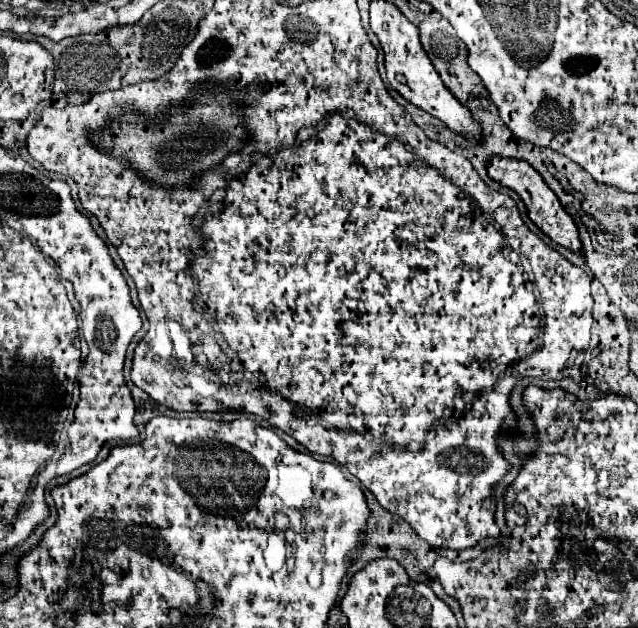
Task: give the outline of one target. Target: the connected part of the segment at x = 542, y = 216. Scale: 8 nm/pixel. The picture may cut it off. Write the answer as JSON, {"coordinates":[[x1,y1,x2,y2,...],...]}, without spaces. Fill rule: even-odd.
{"coordinates":[[494,158,488,164,488,176,496,182,500,182,502,186,514,190,522,202,528,208,528,216,530,220,556,244,562,244,564,248,572,250,578,256,584,256,582,252,582,244,580,244,580,236,578,236,578,228,574,224,574,218,562,208,562,204,558,202,558,198,552,194,552,190,546,186,546,182,542,180,542,176,538,176,538,172,524,160,514,160,514,158]]}

